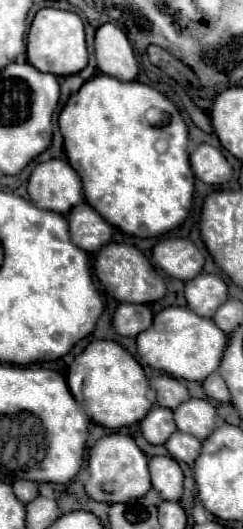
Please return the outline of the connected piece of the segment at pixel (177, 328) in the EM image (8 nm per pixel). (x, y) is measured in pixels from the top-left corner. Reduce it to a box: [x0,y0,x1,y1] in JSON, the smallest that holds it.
[136,306,226,382]

